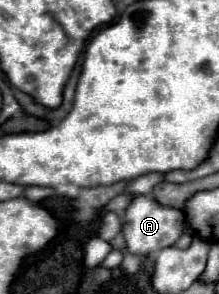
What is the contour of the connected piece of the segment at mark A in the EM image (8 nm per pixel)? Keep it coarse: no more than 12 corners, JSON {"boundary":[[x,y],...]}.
{"boundary":[[139,194],[125,212],[131,254],[151,254],[183,234],[183,210]]}

